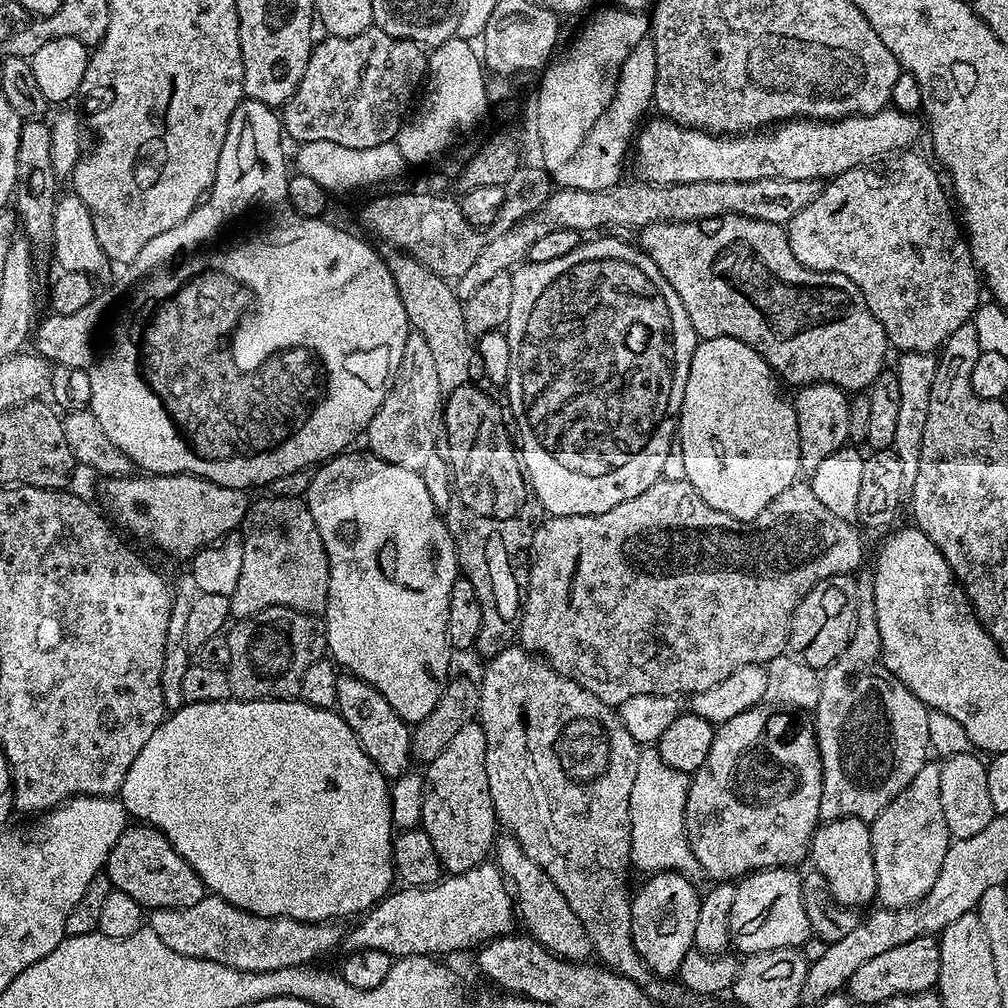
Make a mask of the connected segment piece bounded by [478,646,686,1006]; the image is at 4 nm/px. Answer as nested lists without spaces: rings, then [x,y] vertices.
[[[519,646],[503,648],[498,655],[491,657],[485,664],[488,665],[484,668],[484,677],[479,677],[478,680],[480,689],[478,722],[486,734],[486,778],[488,779],[490,798],[494,802],[497,821],[503,827],[504,824],[508,827],[505,829],[518,842],[518,846],[522,846],[524,853],[534,862],[538,862],[538,866],[542,866],[542,870],[546,870],[546,874],[554,882],[554,886],[558,886],[558,890],[562,890],[562,898],[566,898],[566,902],[570,902],[570,910],[574,910],[574,914],[578,914],[584,927],[584,935],[589,936],[592,940],[595,955],[597,957],[600,955],[599,963],[603,967],[613,969],[621,976],[633,980],[639,988],[643,988],[648,997],[656,1001],[657,1005],[682,1003],[684,996],[686,997],[685,989],[671,979],[661,978],[649,972],[648,965],[644,963],[638,950],[634,950],[634,942],[632,941],[634,921],[630,888],[628,892],[628,864],[633,863],[632,843],[630,842],[630,789],[634,787],[634,778],[638,774],[641,745],[630,736],[626,726],[609,705],[594,698],[594,694],[590,694],[590,690],[578,686],[578,682],[555,672],[544,659],[527,652],[524,648]]]

